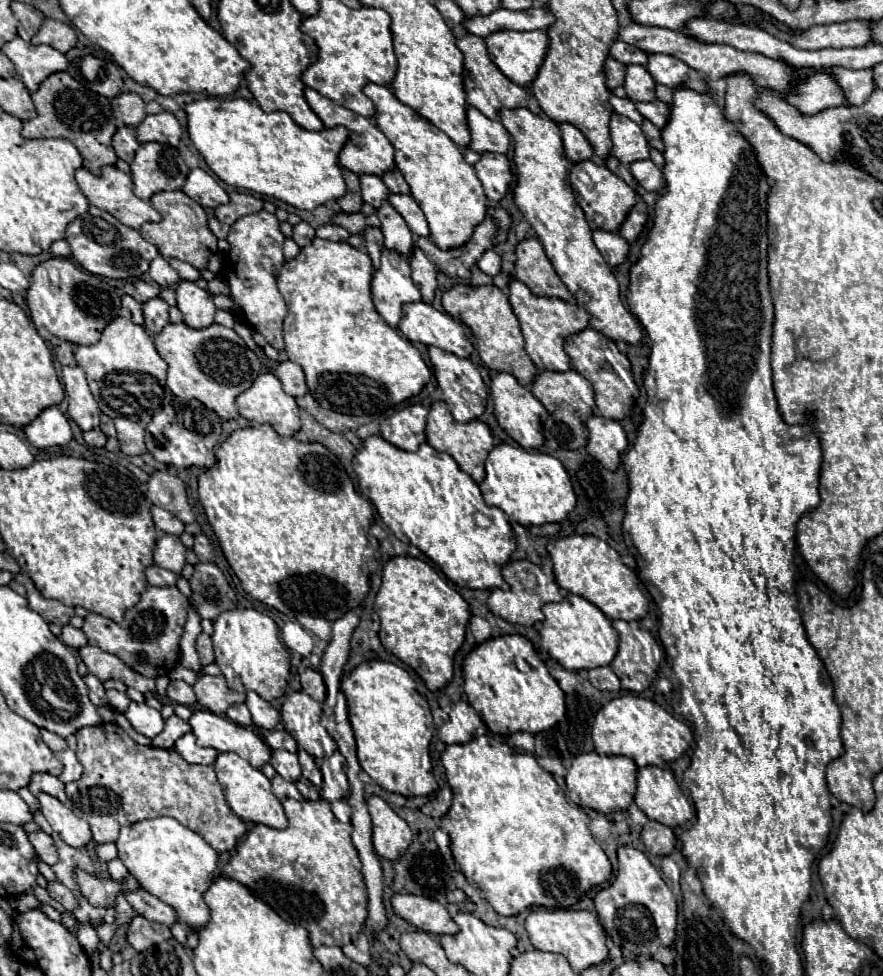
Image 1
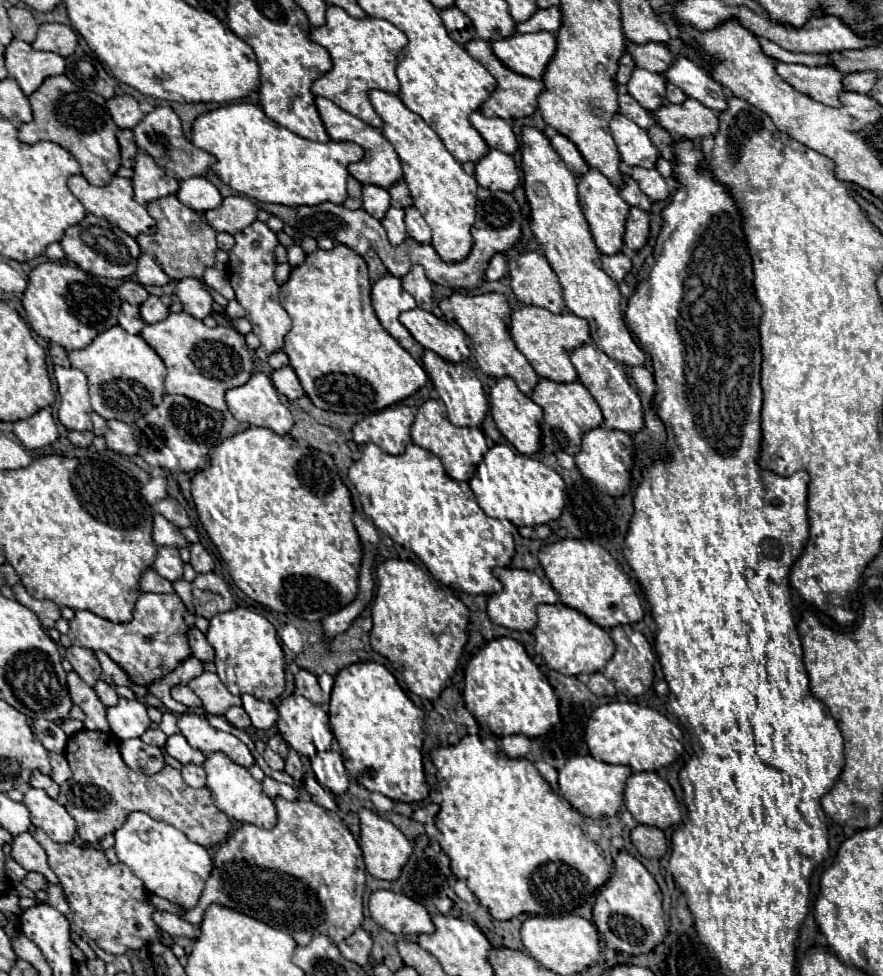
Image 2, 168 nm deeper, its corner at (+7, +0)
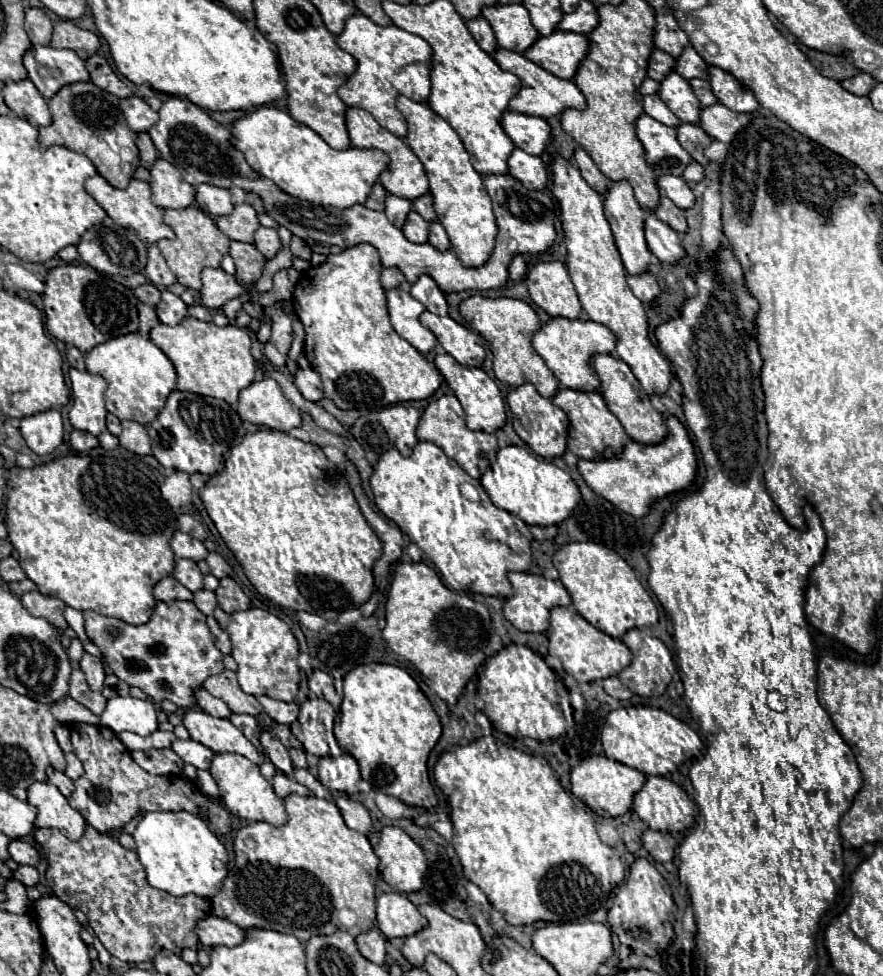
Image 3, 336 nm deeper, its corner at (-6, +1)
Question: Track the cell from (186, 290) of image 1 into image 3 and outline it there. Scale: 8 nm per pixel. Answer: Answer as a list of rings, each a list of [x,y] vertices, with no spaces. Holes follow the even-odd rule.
[[[204,268],[202,270],[202,302],[206,308],[222,308],[228,300],[238,298],[246,288],[236,280],[236,274],[228,274],[222,268]]]

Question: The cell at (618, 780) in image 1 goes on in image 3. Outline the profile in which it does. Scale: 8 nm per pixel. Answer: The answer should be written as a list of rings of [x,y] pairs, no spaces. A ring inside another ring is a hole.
[[[590,756],[582,760],[576,768],[572,768],[570,782],[572,782],[572,794],[578,800],[582,800],[592,812],[610,818],[630,812],[632,800],[636,792],[642,788],[642,784],[646,782],[646,776],[640,770],[634,770],[616,760],[608,760],[606,756]]]

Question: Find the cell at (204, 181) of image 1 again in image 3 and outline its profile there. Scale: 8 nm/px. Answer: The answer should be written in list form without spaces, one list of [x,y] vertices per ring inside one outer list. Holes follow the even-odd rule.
[[[200,184],[196,188],[196,204],[200,206],[200,210],[204,210],[212,218],[228,216],[234,210],[230,192],[224,188],[208,186],[208,184]]]

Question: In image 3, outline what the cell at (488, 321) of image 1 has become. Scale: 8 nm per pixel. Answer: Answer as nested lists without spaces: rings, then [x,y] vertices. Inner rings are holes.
[[[470,296],[460,304],[460,314],[490,344],[494,354],[494,374],[500,382],[510,386],[522,386],[530,382],[544,398],[552,398],[558,392],[560,382],[532,348],[532,334],[540,328],[542,322],[526,302],[514,298]]]

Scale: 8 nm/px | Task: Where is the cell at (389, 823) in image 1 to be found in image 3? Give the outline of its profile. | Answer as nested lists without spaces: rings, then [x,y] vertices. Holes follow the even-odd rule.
[[[386,826],[374,848],[380,858],[380,876],[396,892],[418,892],[426,874],[426,856],[422,848],[400,828]]]

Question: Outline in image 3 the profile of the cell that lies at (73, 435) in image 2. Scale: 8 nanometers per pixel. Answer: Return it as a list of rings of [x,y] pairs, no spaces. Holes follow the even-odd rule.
[[[74,430],[70,434],[70,446],[76,450],[76,452],[90,452],[92,448],[98,446],[98,440],[94,436],[90,436],[88,432],[80,432],[80,430]]]

